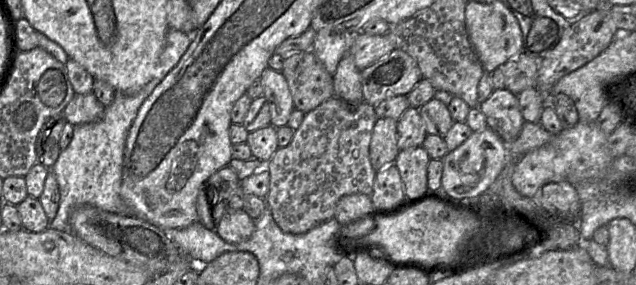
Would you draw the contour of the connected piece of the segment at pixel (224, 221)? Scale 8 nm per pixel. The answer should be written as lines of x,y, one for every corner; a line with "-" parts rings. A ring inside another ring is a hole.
226,207
217,226
216,233
224,241
237,244
248,240
255,230
253,220
243,209

